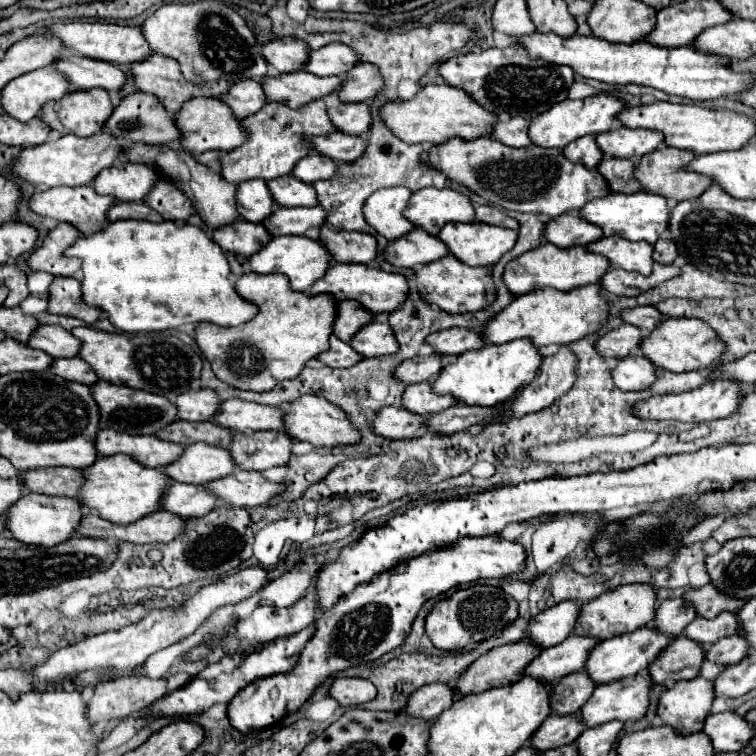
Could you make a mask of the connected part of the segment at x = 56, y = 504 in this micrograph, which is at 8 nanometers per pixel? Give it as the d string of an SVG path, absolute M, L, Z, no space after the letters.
M24 494L18 502L14 502L6 510L6 530L14 540L22 544L34 544L50 548L52 544L60 544L60 540L68 540L72 536L72 528L82 518L80 502L76 498L58 498L58 496L40 496L40 494Z

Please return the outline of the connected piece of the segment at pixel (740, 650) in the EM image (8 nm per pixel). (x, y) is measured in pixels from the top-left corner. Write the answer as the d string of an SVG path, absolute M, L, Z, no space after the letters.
M734 634L734 636L728 636L728 638L712 644L706 650L706 658L712 662L730 666L730 664L738 664L748 654L748 650L750 650L748 640L742 634Z

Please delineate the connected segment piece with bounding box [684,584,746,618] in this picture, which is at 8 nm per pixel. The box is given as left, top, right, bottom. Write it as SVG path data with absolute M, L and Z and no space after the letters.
M706 584L698 590L690 590L684 594L684 598L688 598L688 602L696 606L698 616L704 616L704 618L716 618L724 610L738 612L746 604L746 600L722 594L714 584Z

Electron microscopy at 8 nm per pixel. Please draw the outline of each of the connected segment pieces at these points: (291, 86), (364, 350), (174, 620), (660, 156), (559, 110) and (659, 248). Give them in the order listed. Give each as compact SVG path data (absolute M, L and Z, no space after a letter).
M294 70L280 76L266 74L262 78L262 90L266 96L266 102L280 102L290 108L300 108L302 104L308 104L310 100L324 98L332 94L340 86L340 78L320 78L304 70Z
M372 320L368 324L364 324L364 328L360 328L352 340L350 346L362 354L364 358L374 358L374 356L386 356L396 352L396 348L400 348L396 344L396 338L390 330L390 326L386 322L378 322Z
M248 566L232 576L226 576L214 584L208 584L204 588L200 588L192 598L188 598L182 606L178 608L162 608L162 610L152 610L150 614L146 614L138 624L126 626L122 630L116 632L104 632L98 636L90 636L74 646L56 650L48 662L44 666L34 668L36 676L40 676L40 684L36 684L38 690L46 690L48 688L48 680L54 680L60 676L76 676L76 672L84 672L84 670L96 670L96 668L108 668L112 666L116 672L120 674L128 674L132 668L136 668L136 664L146 662L148 656L152 656L158 650L164 650L172 644L176 644L178 640L190 636L206 618L212 616L214 610L228 606L228 604L238 604L244 602L248 598L252 598L254 594L260 594L266 586L270 584L270 572L262 566Z
M658 148L650 154L644 154L636 168L634 168L634 176L640 182L642 190L648 194L658 194L664 196L666 200L672 202L684 202L684 200L692 200L696 196L700 196L700 192L704 192L704 188L708 188L708 180L704 180L702 176L692 176L692 172L680 172L680 164L688 164L688 160L692 160L692 152L680 152L676 148Z
M596 94L596 96L584 98L584 100L564 100L564 102L554 104L550 110L546 110L540 116L530 120L528 138L536 146L562 150L566 144L570 144L572 140L578 140L586 134L600 134L600 132L612 130L616 124L614 116L620 110L624 110L624 104L618 98L612 98L606 94Z
M660 238L656 244L654 244L654 252L652 252L652 258L654 262L660 262L660 264L672 264L676 260L678 252L676 252L676 246L672 244L670 238Z

